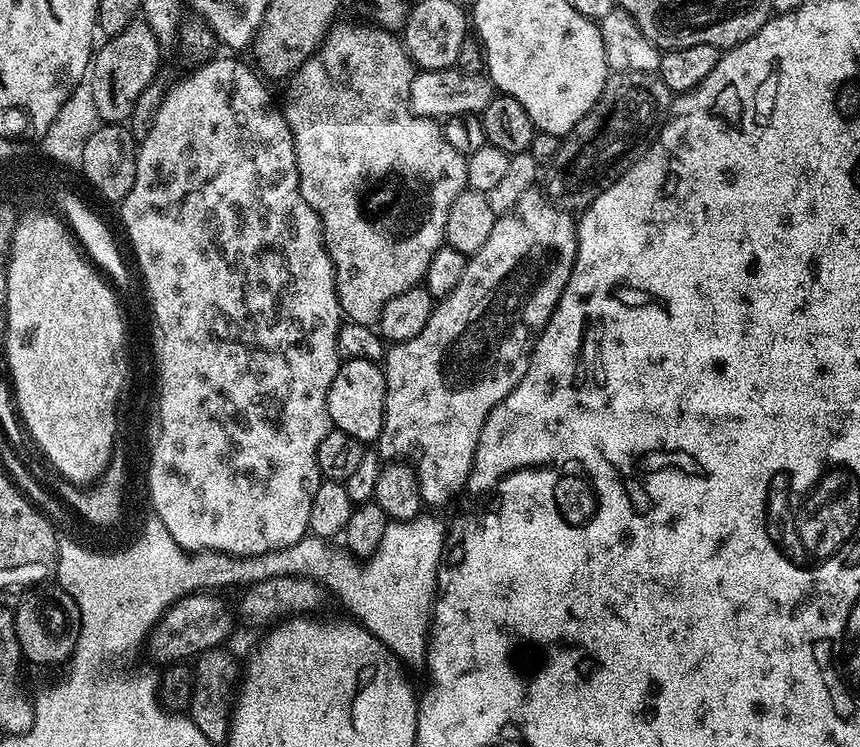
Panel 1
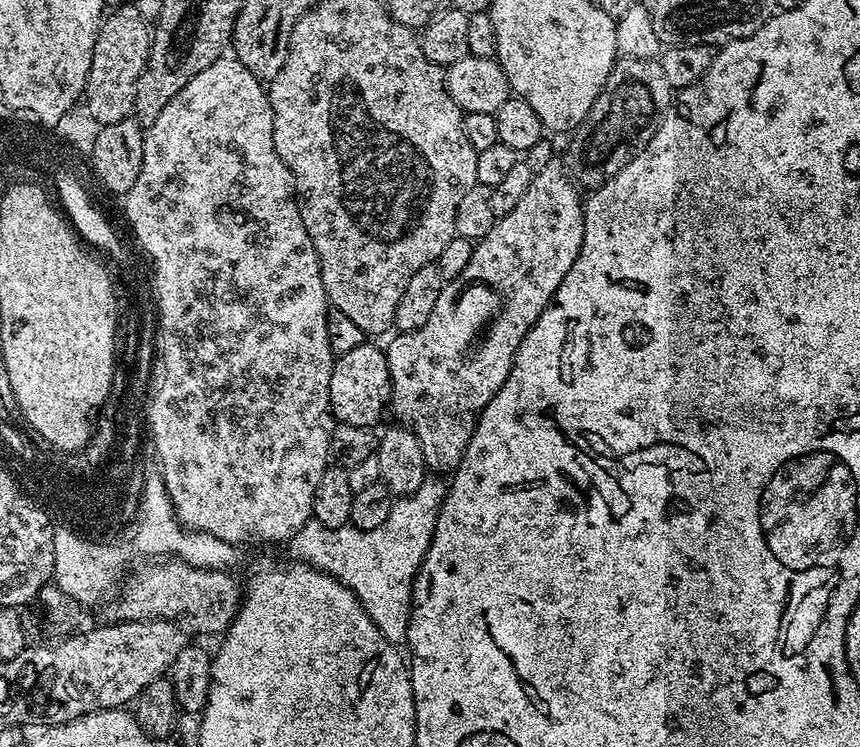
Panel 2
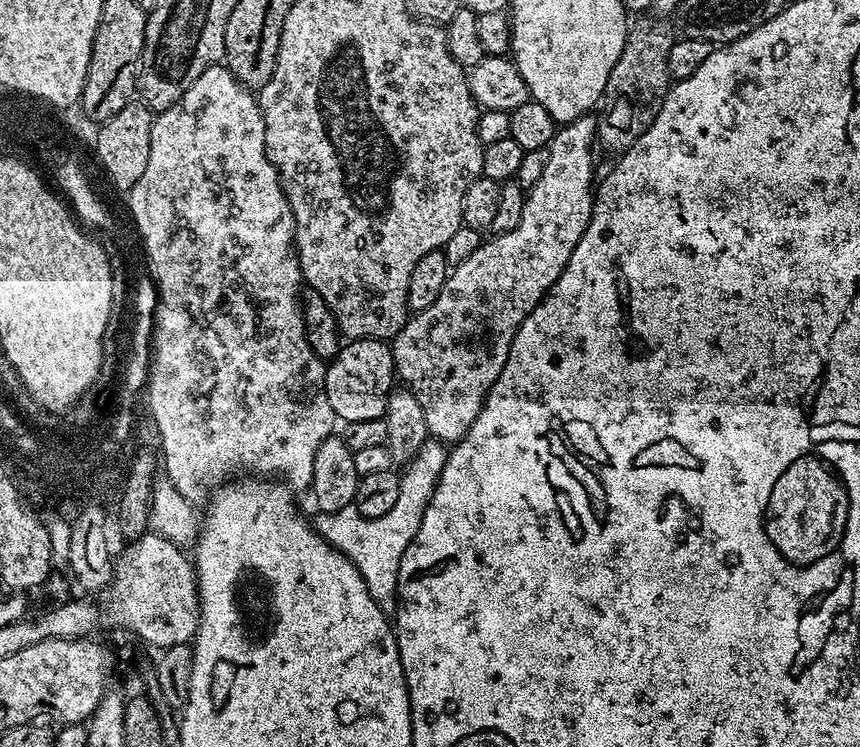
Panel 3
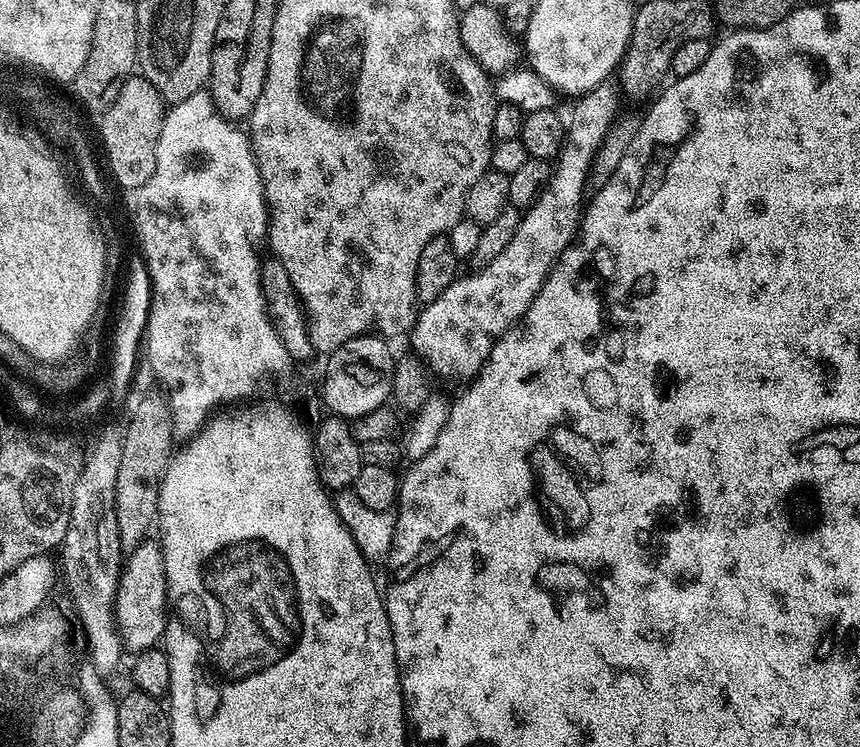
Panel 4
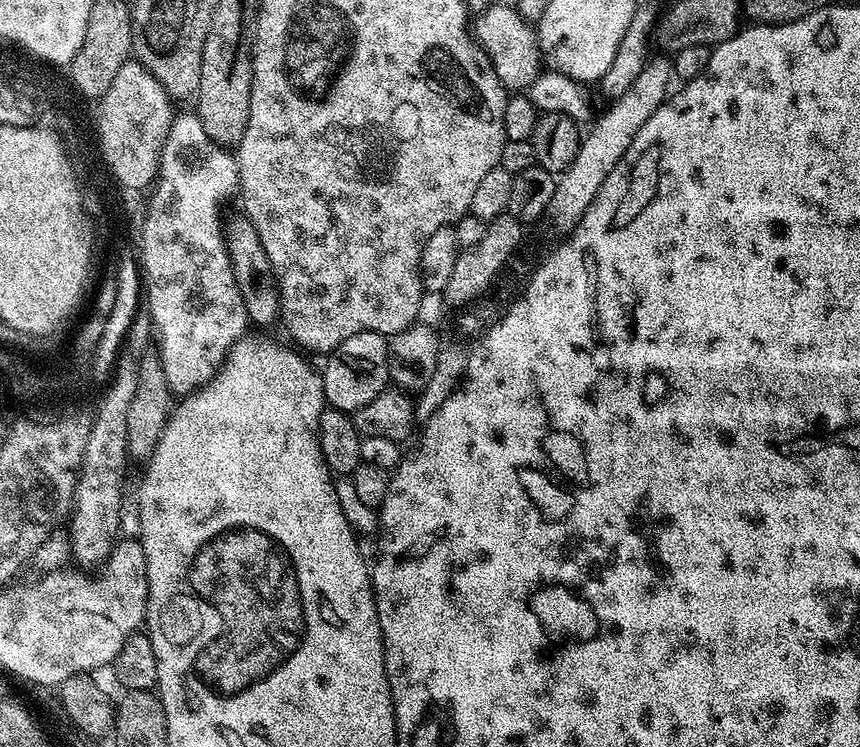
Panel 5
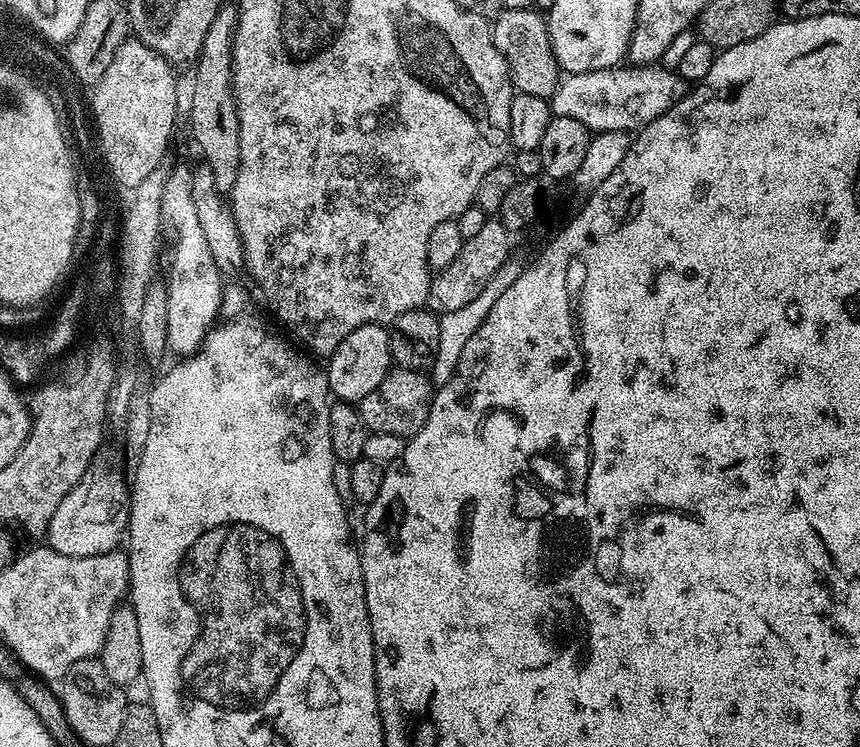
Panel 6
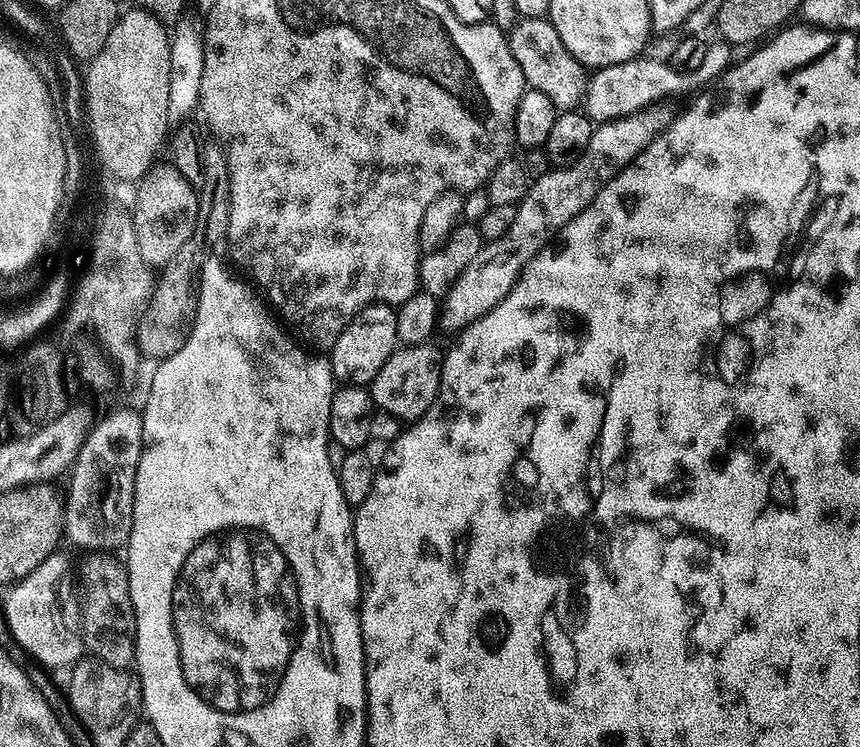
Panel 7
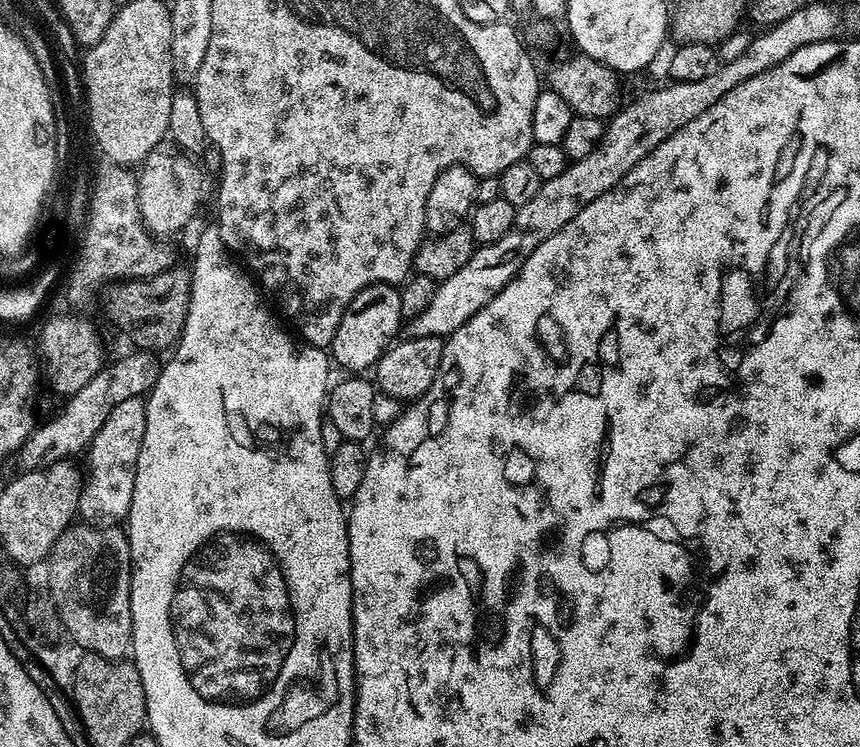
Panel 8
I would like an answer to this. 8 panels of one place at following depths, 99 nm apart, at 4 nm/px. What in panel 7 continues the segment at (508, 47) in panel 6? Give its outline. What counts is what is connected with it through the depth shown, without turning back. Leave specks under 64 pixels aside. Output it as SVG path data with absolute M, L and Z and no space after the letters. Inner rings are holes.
M525 16L507 33L510 54L514 54L514 62L522 69L522 78L528 88L538 90L538 94L546 94L550 102L554 102L557 113L571 112L579 109L588 88L589 73L583 64L562 46L562 38L558 38L558 30L552 21L538 16Z

